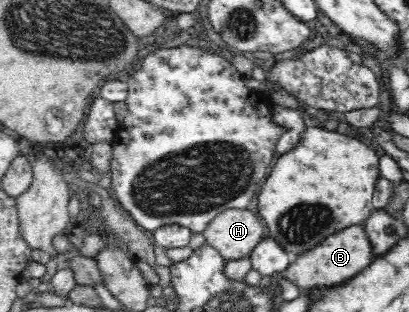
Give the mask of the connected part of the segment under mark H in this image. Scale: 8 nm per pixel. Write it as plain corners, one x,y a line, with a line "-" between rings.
230,208
212,218
202,233
205,243
216,249
226,262
251,257
265,237
264,222
250,209

